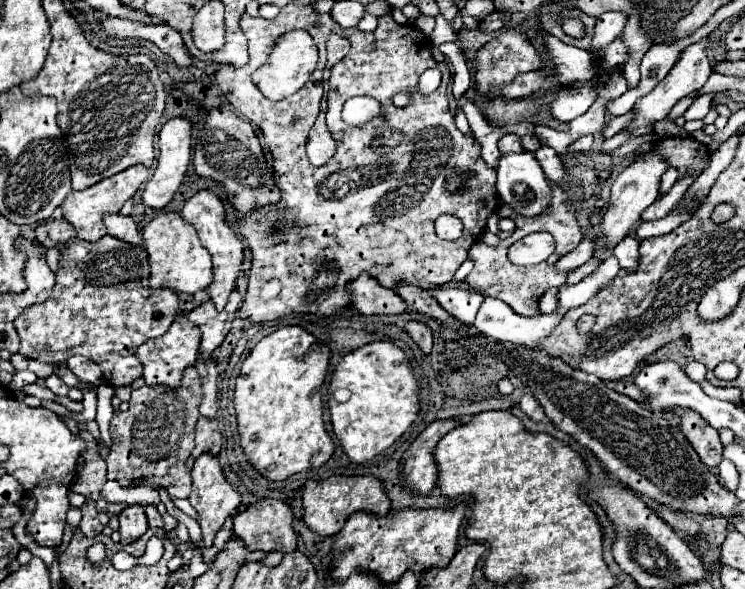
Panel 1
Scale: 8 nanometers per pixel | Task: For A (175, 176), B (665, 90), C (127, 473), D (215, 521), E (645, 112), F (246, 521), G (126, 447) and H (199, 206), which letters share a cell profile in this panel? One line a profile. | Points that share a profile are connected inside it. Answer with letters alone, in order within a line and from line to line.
A
B E
C G
D
F
H

